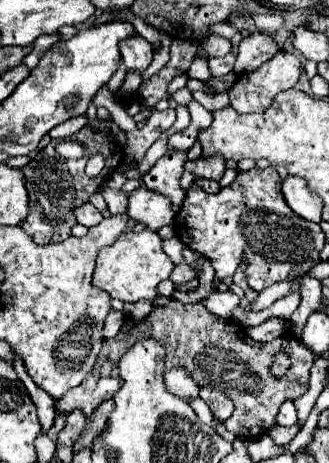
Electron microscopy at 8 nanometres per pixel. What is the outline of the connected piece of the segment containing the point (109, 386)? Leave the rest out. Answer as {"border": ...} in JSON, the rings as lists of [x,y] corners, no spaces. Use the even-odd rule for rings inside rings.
{"border":[[[171,300],[165,306],[157,306],[147,318],[135,320],[135,318],[125,318],[119,334],[115,338],[105,338],[103,348],[99,352],[99,360],[95,362],[95,368],[91,370],[91,384],[87,384],[85,390],[85,380],[79,384],[79,388],[73,388],[63,396],[61,400],[55,402],[57,410],[61,412],[71,412],[75,408],[83,410],[85,416],[89,416],[99,404],[105,400],[111,400],[119,388],[121,388],[121,378],[119,378],[119,360],[121,356],[141,340],[153,338],[165,348],[165,372],[173,368],[183,368],[195,382],[197,386],[209,386],[215,390],[225,392],[233,404],[235,412],[233,416],[225,422],[225,428],[239,438],[255,438],[261,434],[267,434],[271,426],[275,426],[275,418],[279,414],[279,408],[285,400],[295,400],[305,394],[309,388],[309,370],[313,366],[313,352],[299,340],[299,338],[277,338],[273,342],[261,344],[251,340],[245,330],[235,324],[233,320],[223,320],[215,314],[211,314],[203,300],[197,304],[181,304],[179,300]],[[279,352],[285,352],[291,360],[291,366],[285,376],[277,378],[271,374],[271,364]]]}

